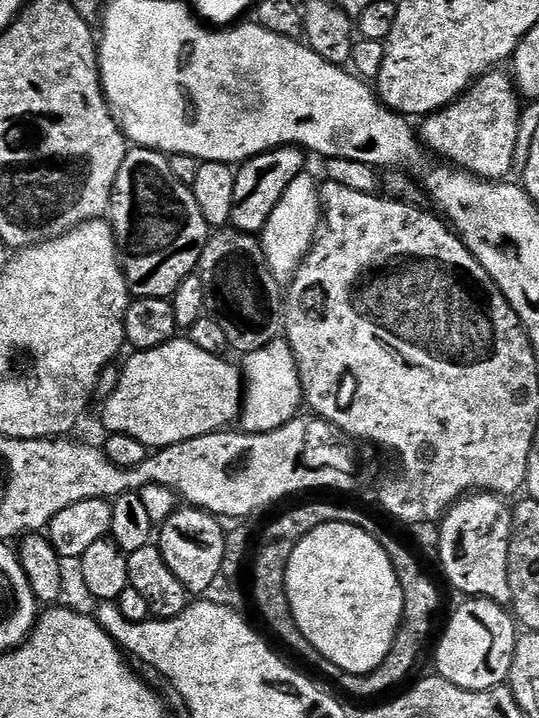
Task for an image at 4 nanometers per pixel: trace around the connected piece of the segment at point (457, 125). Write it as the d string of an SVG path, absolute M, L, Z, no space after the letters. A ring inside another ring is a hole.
M493 70L484 73L479 80L475 80L471 86L459 96L458 99L440 108L430 116L423 117L419 125L418 136L423 147L429 153L437 152L441 161L455 166L461 170L467 170L473 176L479 176L482 180L503 181L504 176L512 168L516 160L516 143L520 140L520 104L521 97L516 90L516 84L511 75L504 70Z

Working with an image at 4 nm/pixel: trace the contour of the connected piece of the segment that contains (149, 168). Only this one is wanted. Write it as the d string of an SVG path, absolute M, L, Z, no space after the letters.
M129 147L122 166L118 166L118 178L114 178L106 219L112 226L120 269L133 297L168 300L180 283L199 269L210 229L191 187L174 178L165 153Z

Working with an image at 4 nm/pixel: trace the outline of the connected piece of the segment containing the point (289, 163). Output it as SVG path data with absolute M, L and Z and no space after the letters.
M285 146L271 148L268 152L243 161L235 169L234 206L230 210L231 227L237 228L239 232L263 233L274 206L278 206L282 194L286 194L290 182L294 182L294 178L298 178L305 171L304 156L306 157L305 149L299 146Z

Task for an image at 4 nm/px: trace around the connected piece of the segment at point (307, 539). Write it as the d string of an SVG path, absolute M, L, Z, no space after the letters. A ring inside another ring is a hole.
M330 522L326 526L318 526L318 530L310 530L301 540L295 541L290 554L290 562L286 566L286 594L290 602L292 621L298 626L298 630L306 638L306 642L310 642L310 646L314 646L314 650L318 650L318 654L322 654L327 660L334 662L334 666L346 670L352 676L361 676L374 671L382 664L386 654L390 654L390 646L394 642L396 631L400 629L400 619L404 613L404 595L402 586L398 582L398 574L394 570L386 550L382 550L380 543L370 534L366 534L366 530L358 530L358 526L350 526L342 522Z

